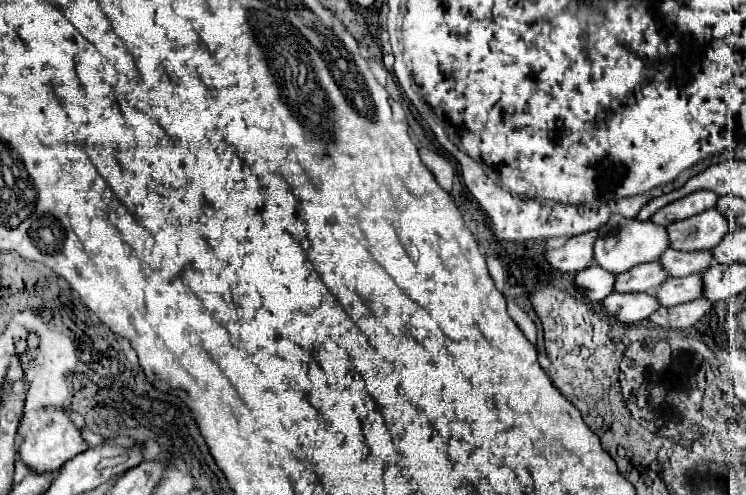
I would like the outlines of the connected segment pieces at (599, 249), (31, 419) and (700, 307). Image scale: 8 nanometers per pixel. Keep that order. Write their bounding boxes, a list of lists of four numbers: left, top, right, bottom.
[[594,215,668,275],[18,409,88,473],[648,299,712,329]]

